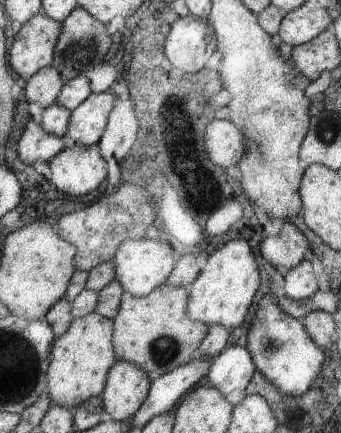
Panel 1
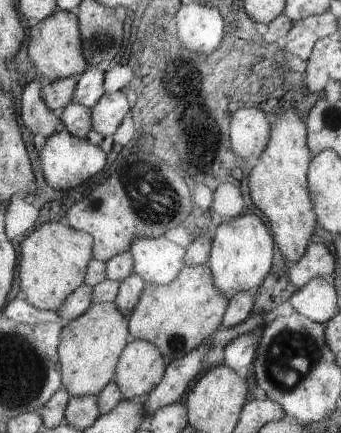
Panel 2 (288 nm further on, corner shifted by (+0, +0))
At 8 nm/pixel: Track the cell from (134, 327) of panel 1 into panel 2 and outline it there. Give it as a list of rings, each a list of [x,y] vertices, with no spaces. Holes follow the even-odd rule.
[[[197,238],[187,250],[187,266],[181,270],[179,278],[169,286],[145,286],[139,294],[133,314],[129,316],[131,336],[157,346],[157,350],[169,362],[187,358],[191,352],[199,350],[199,346],[203,346],[217,330],[221,330],[229,298],[215,290],[215,280],[211,276],[211,268],[207,266],[211,254],[213,242],[207,238]]]

